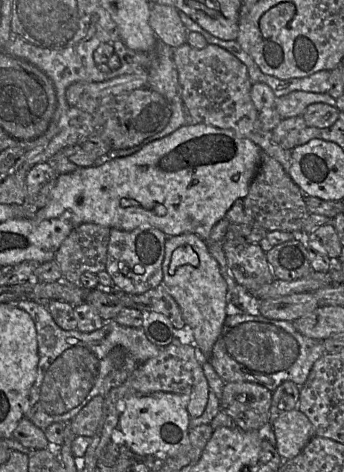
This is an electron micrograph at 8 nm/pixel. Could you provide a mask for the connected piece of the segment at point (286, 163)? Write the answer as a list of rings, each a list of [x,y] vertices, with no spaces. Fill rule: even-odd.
[[[184,43],[174,48],[173,59],[178,71],[181,97],[192,123],[234,131],[258,145],[262,153],[276,159],[288,173],[291,167],[291,150],[277,144],[272,137],[272,131],[262,129],[258,120],[259,111],[250,96],[253,83],[246,66],[235,55],[213,44],[196,49]]]

